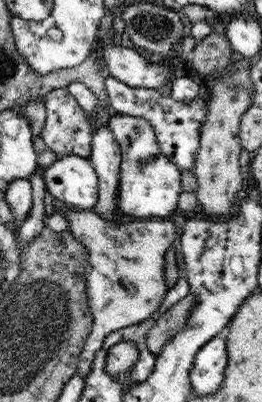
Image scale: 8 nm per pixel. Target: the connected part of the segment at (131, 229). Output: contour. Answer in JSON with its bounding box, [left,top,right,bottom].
[52,201,177,378]

